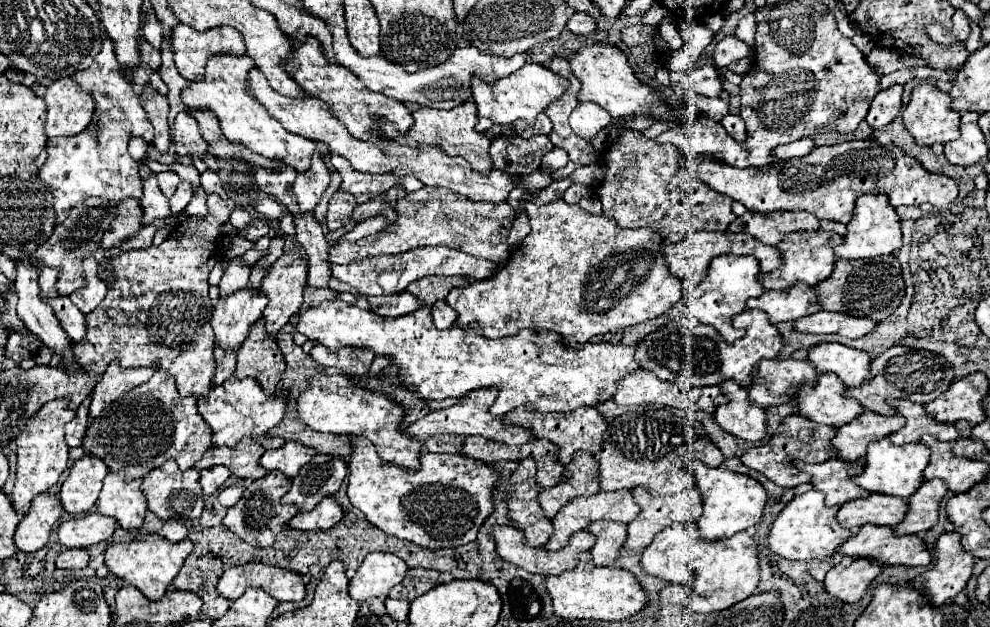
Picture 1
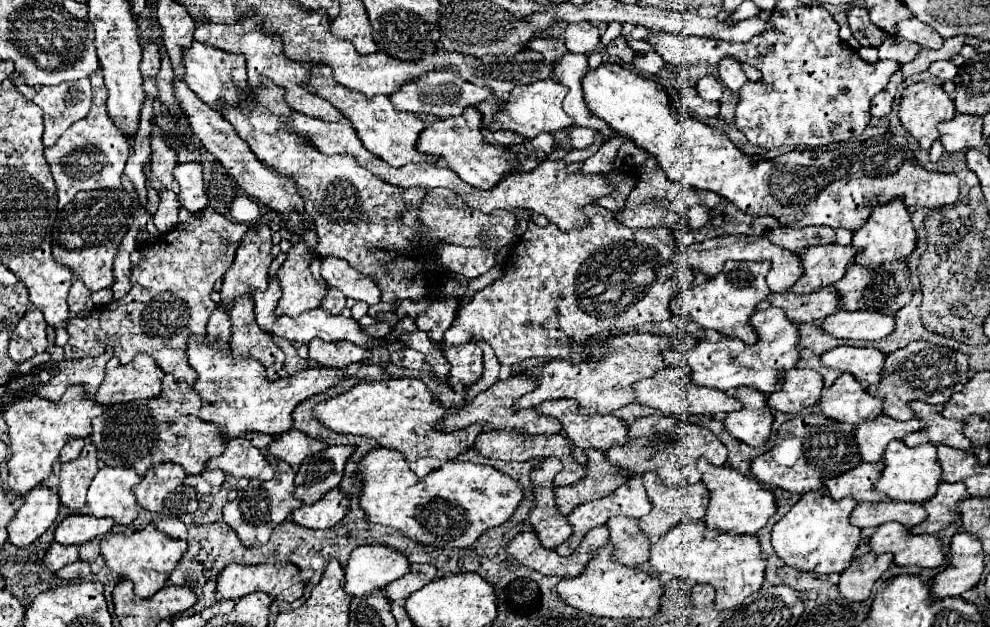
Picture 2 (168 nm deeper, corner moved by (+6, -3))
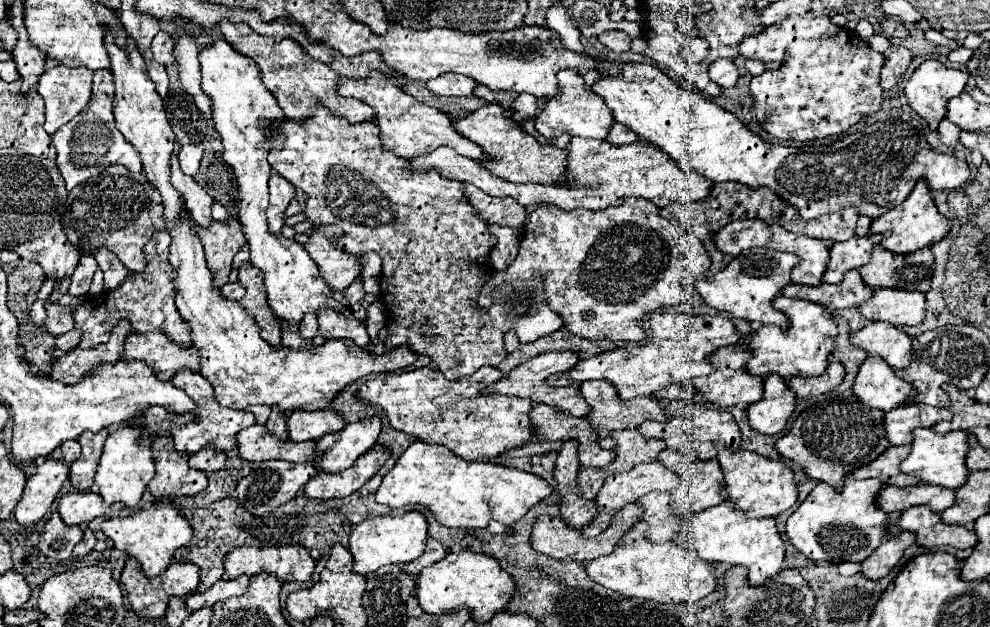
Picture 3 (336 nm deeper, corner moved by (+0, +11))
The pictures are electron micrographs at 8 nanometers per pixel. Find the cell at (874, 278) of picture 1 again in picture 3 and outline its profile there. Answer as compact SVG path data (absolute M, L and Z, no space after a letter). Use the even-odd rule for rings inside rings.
M876 246L872 258L860 270L862 282L868 288L896 288L928 292L932 278L934 256L930 248L920 248L910 254L892 254Z

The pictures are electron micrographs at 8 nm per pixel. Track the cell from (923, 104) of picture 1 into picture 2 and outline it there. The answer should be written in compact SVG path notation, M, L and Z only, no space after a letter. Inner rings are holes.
M918 82L902 92L898 110L900 122L924 150L940 138L938 124L950 120L954 114L954 102L940 84Z

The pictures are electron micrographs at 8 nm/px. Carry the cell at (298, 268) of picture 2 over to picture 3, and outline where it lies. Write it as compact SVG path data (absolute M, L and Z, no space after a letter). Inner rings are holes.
M316 226L310 240L304 244L304 250L312 254L312 260L318 264L320 276L328 284L330 292L342 292L360 276L362 258L330 244L334 236L340 236L338 228Z

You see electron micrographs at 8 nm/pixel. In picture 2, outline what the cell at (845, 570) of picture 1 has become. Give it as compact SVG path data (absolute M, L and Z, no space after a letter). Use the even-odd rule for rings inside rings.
M874 552L856 558L848 566L848 570L844 570L840 576L838 584L840 594L850 602L868 600L874 582L890 568L892 560L894 560L892 554L874 554Z

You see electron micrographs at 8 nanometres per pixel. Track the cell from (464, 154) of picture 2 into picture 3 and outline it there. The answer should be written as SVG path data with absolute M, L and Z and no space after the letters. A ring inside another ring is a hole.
M486 104L476 112L470 112L464 118L454 122L458 134L466 136L470 142L478 144L488 160L482 160L482 168L486 168L492 176L498 176L508 182L564 182L566 168L566 150L538 144L532 136L528 136L518 122L512 122L512 112L504 110L500 104Z

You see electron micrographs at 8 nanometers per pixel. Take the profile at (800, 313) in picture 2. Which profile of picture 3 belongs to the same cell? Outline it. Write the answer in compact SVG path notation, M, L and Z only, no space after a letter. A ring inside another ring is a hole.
M856 270L846 272L844 280L840 284L820 284L820 286L800 286L800 284L788 284L782 288L782 296L788 298L802 298L816 304L822 304L826 310L840 310L840 308L852 308L862 304L866 298L870 298L870 288L862 284Z

